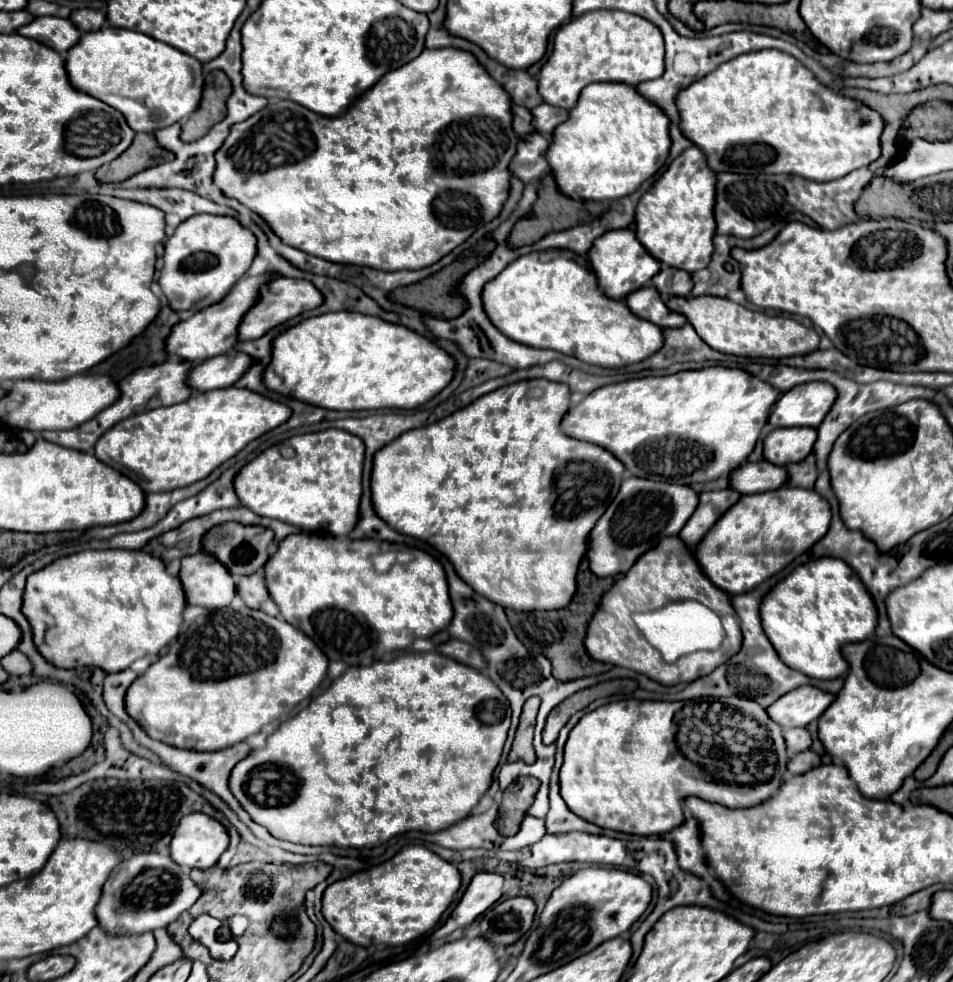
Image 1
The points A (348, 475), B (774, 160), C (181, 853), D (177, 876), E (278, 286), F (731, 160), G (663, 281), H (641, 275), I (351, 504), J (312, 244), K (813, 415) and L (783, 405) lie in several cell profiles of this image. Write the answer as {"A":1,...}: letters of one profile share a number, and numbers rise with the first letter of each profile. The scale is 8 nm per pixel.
{"A":1,"B":2,"C":3,"D":4,"E":5,"F":2,"G":6,"H":7,"I":1,"J":8,"K":9,"L":9}

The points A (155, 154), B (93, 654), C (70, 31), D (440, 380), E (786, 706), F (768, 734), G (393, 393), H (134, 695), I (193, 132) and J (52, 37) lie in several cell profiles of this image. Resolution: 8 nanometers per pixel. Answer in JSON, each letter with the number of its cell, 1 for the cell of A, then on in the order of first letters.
{"A":1,"B":2,"C":3,"D":4,"E":5,"F":6,"G":4,"H":7,"I":8,"J":3}

